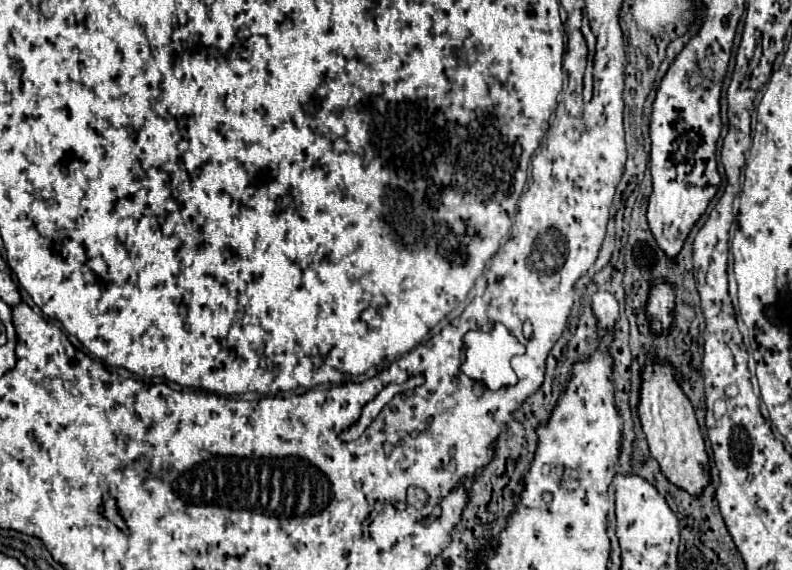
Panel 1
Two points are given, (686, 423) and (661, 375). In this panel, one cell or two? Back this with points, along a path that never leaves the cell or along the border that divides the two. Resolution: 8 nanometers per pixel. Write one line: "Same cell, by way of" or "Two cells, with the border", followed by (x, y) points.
Same cell, by way of (678, 400)

